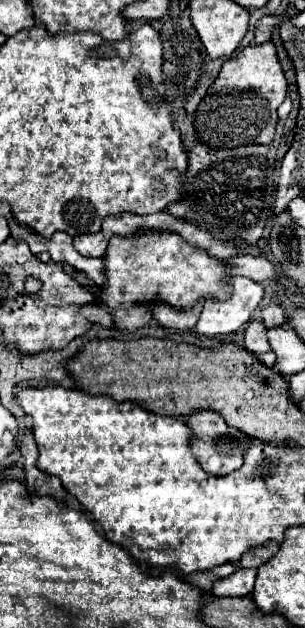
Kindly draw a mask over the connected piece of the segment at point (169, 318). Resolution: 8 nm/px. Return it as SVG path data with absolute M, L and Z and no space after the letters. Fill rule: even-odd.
M197 301L193 307L187 309L173 309L167 303L157 303L153 309L155 319L159 321L159 325L169 327L169 329L177 329L177 331L189 331L195 327L199 315L201 315L204 301Z

